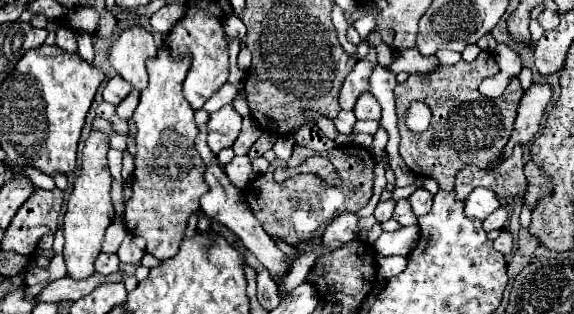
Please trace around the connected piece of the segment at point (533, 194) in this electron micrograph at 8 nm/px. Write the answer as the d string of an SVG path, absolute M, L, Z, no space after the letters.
M528 161L524 165L524 175L528 179L528 187L522 197L522 205L526 205L532 211L544 195L552 193L552 179L534 161Z

